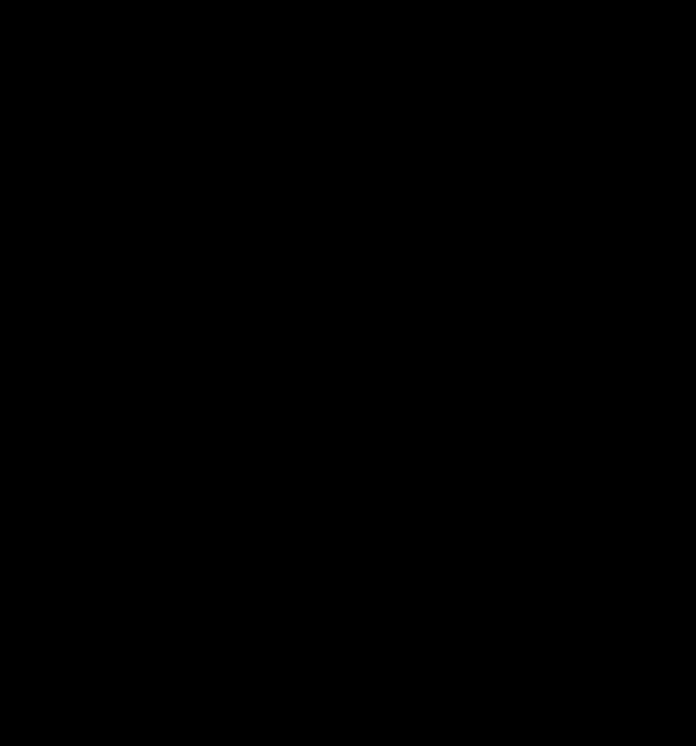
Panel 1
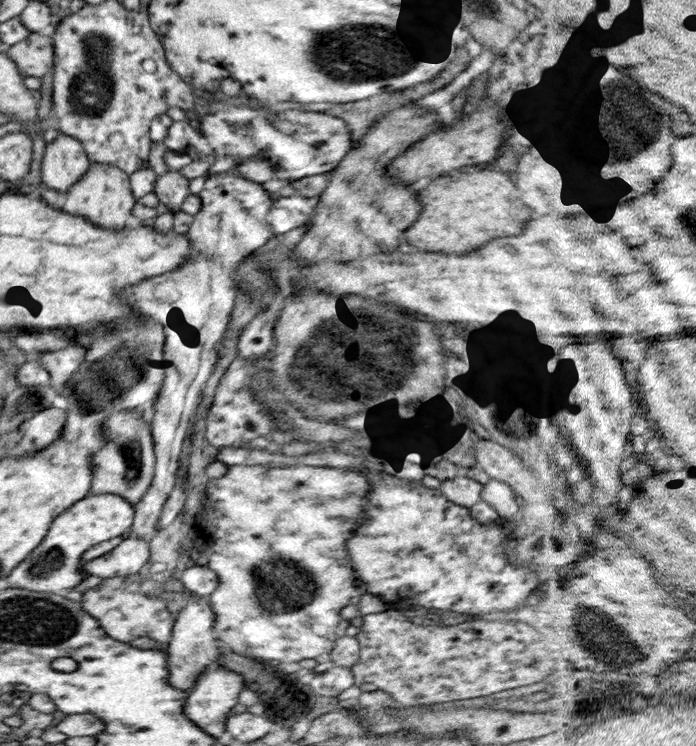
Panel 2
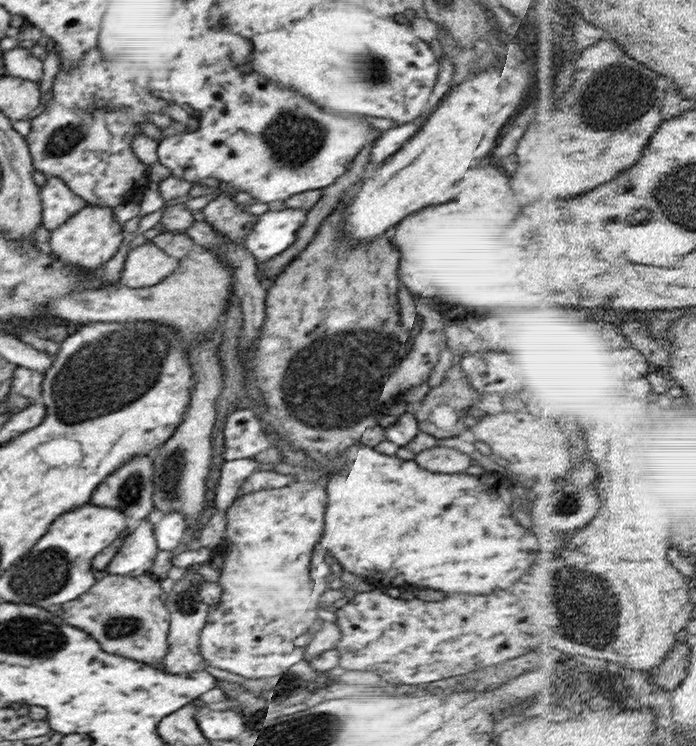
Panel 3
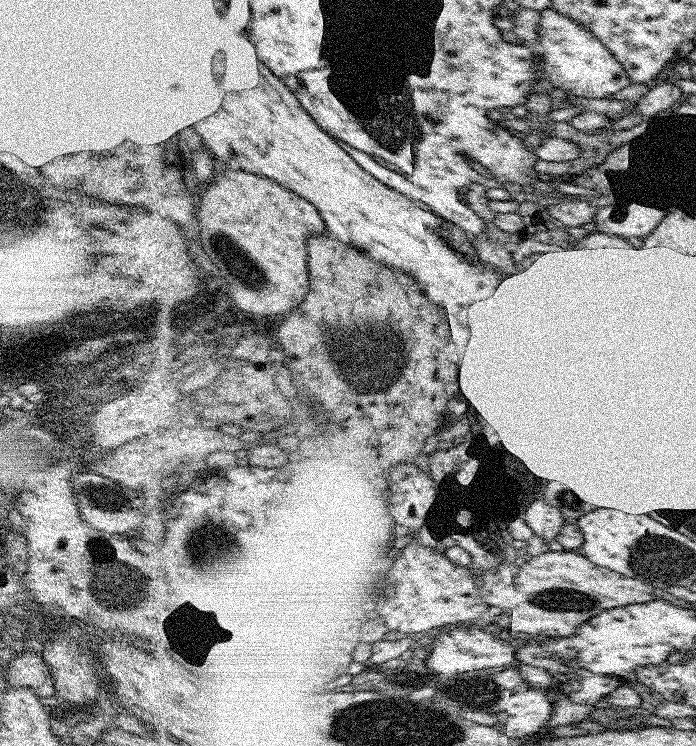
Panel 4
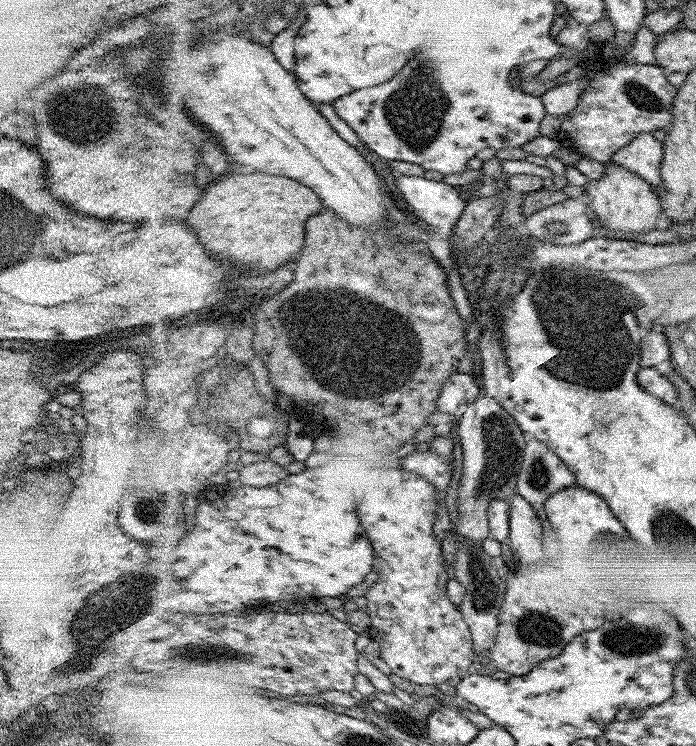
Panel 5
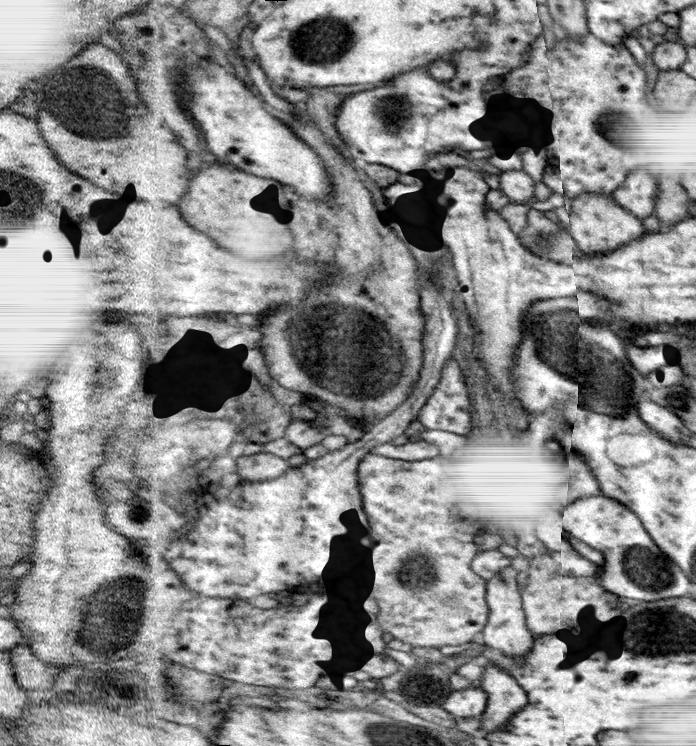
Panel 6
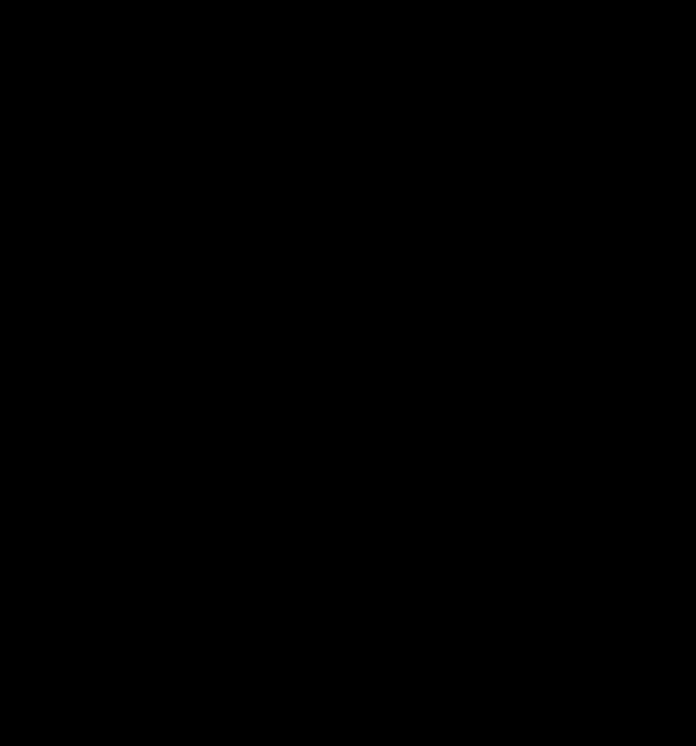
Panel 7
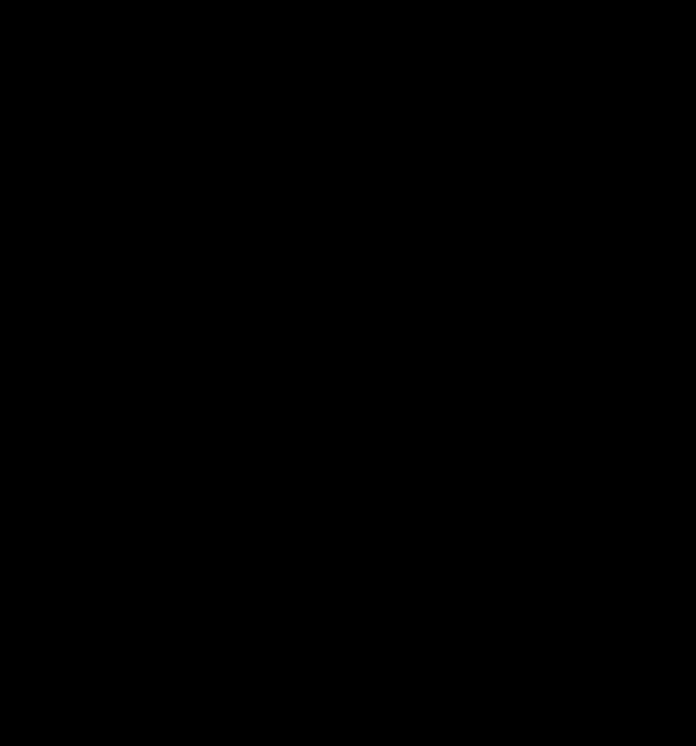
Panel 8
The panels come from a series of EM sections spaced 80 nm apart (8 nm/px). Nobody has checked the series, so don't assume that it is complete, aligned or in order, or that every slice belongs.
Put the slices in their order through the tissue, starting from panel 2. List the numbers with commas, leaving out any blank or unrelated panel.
2, 6, 3, 5, 4

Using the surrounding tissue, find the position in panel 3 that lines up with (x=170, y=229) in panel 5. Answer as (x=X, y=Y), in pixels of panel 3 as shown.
(x=532, y=216)

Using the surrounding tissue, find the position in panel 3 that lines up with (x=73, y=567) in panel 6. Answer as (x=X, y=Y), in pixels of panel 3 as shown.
(x=627, y=563)

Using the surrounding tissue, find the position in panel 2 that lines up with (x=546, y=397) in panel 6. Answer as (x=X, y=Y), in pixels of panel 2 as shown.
(x=141, y=418)

